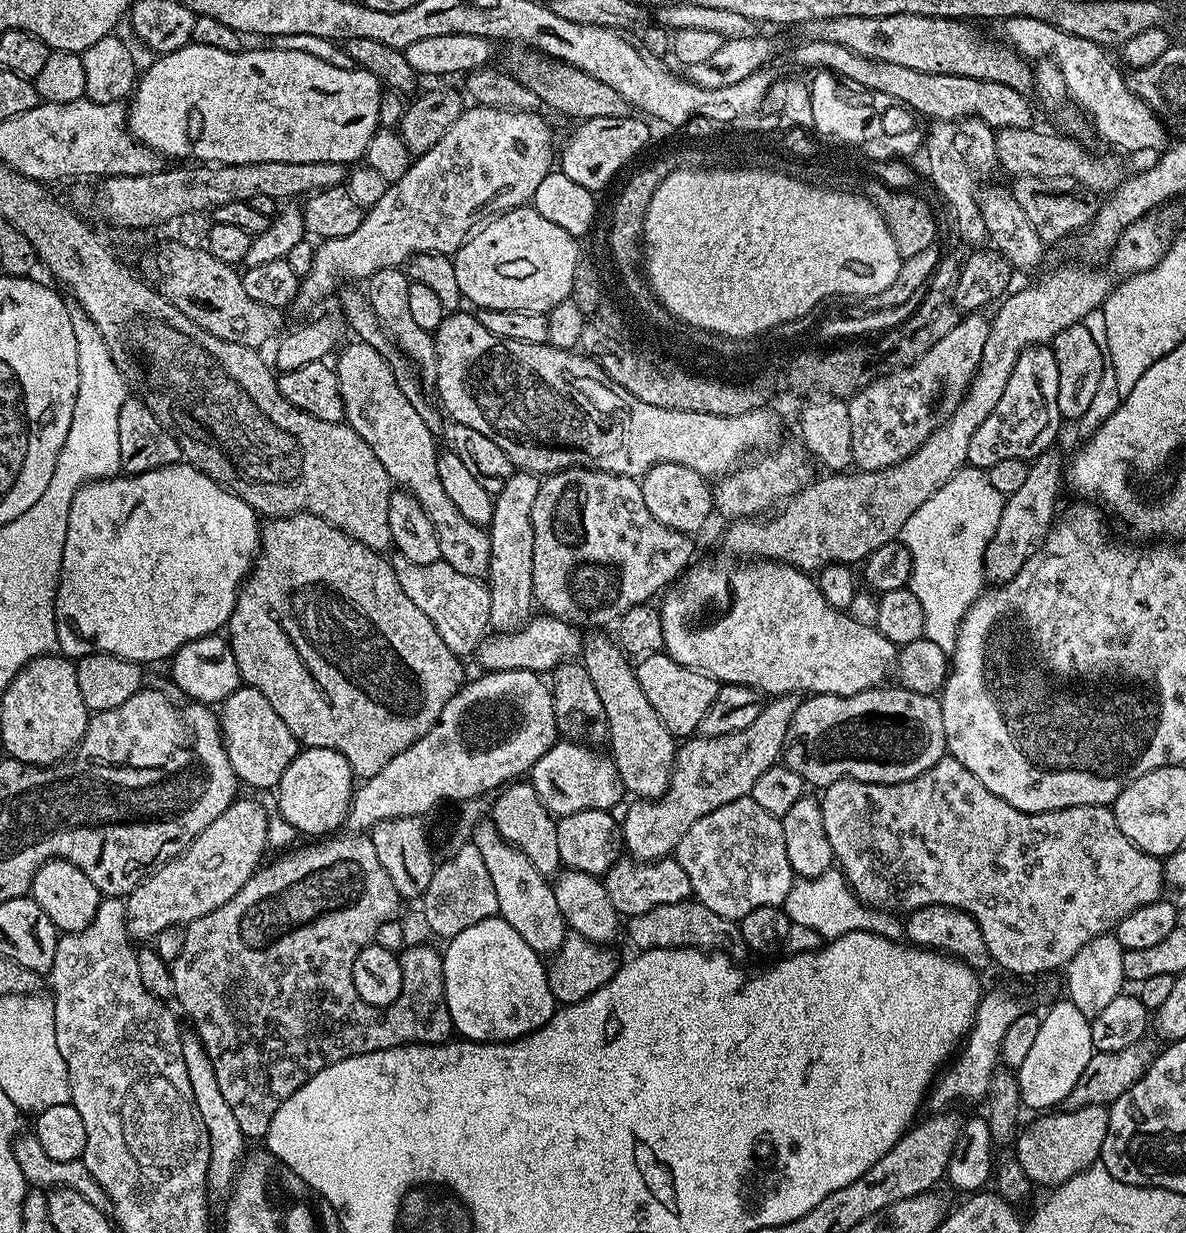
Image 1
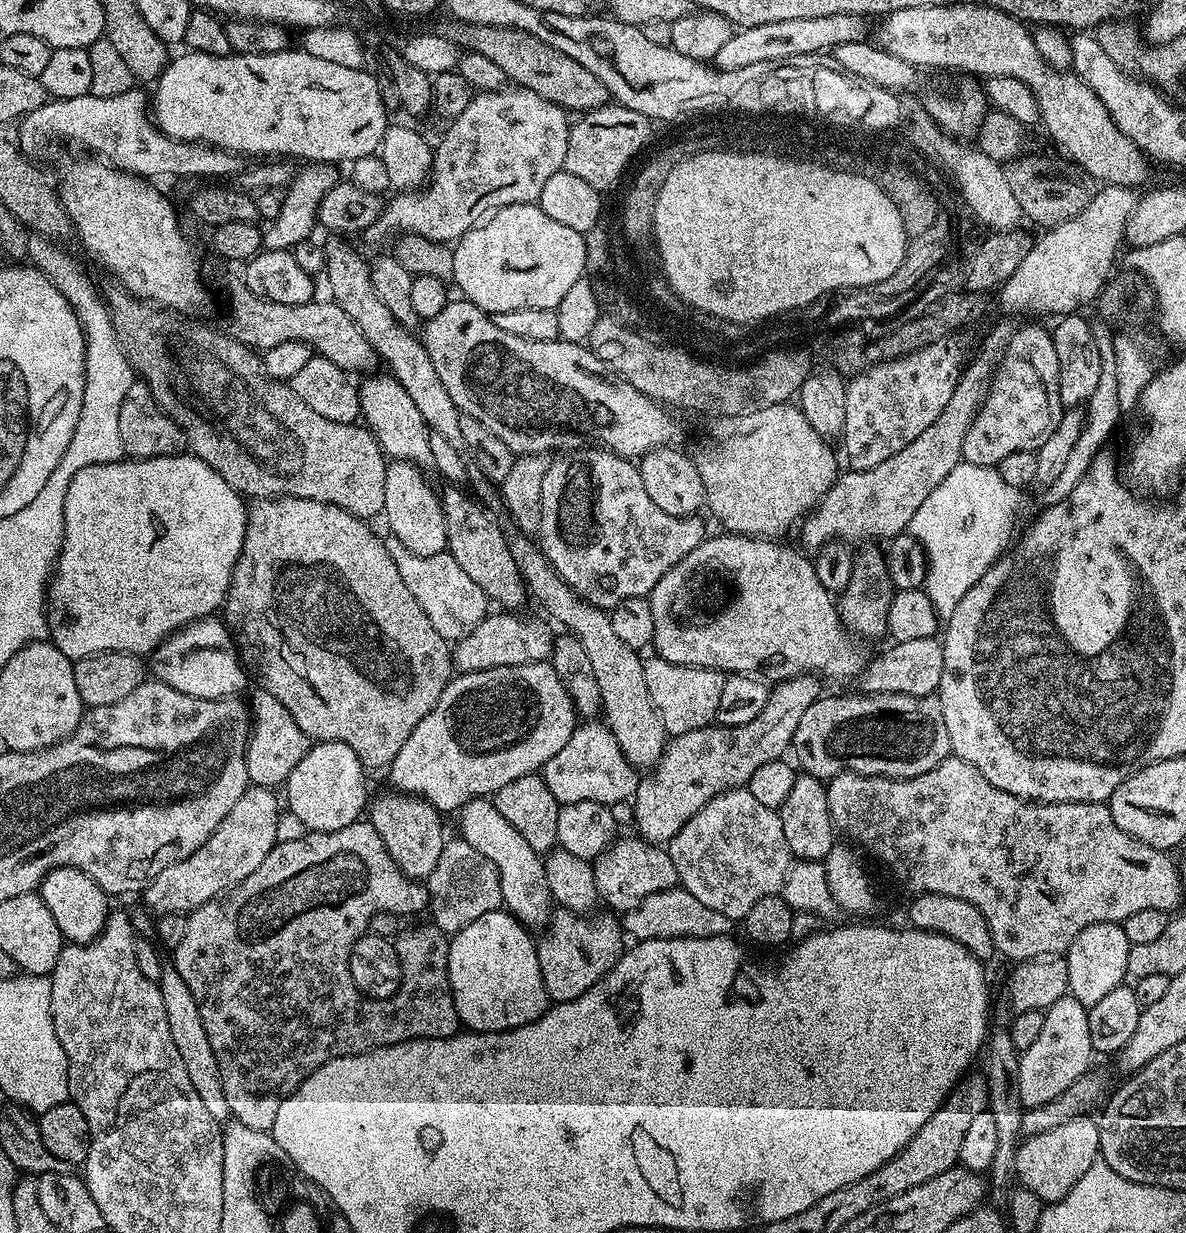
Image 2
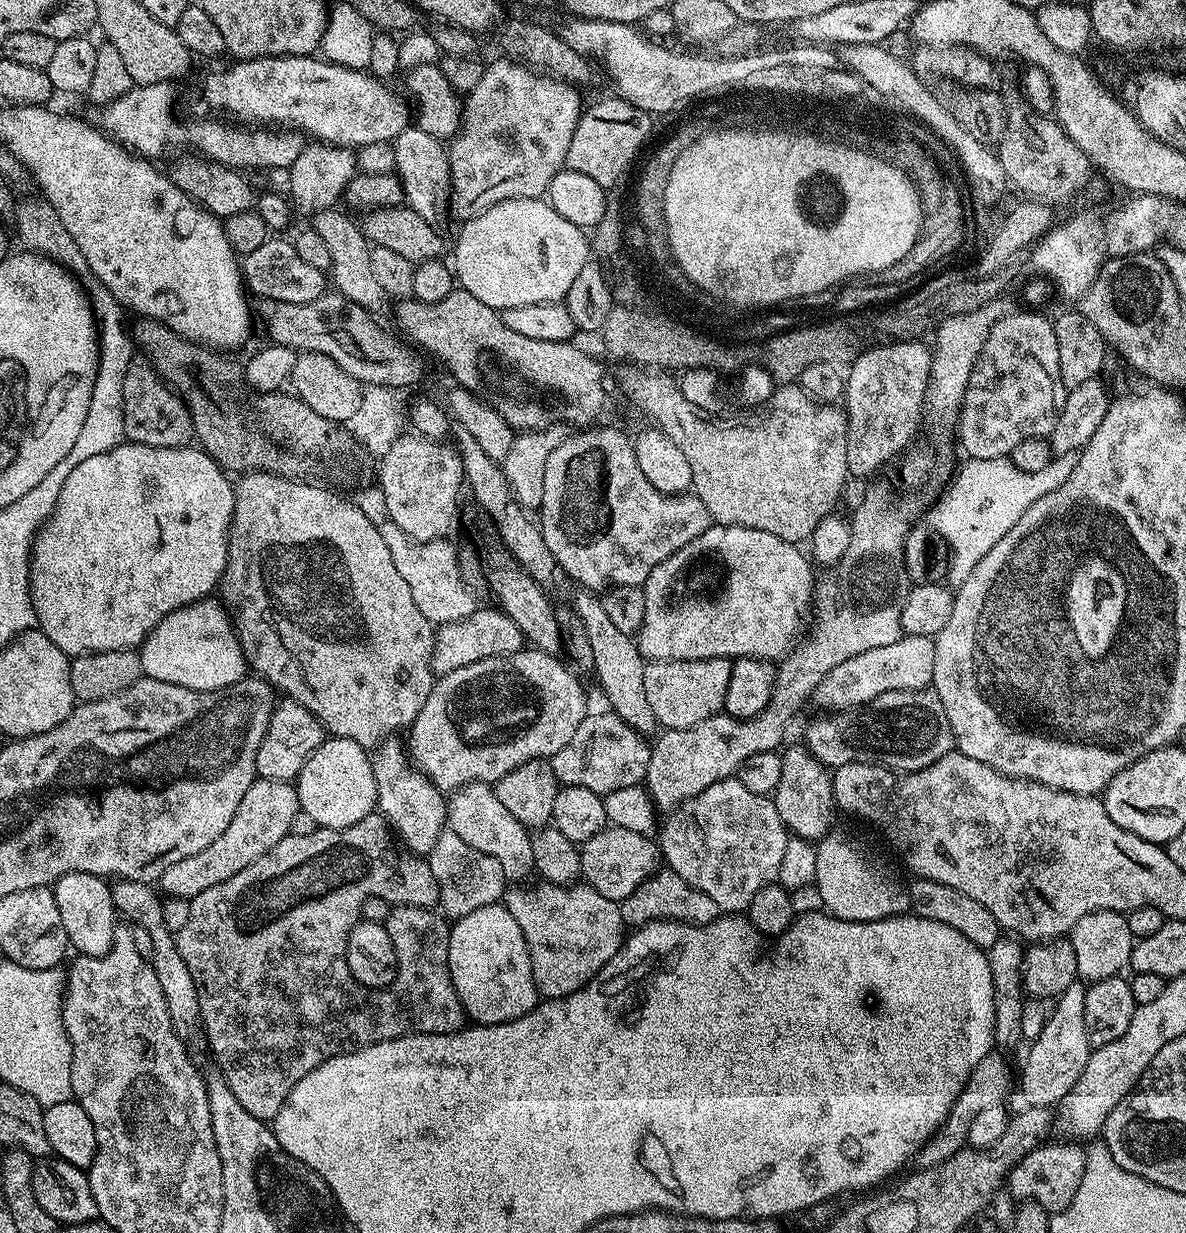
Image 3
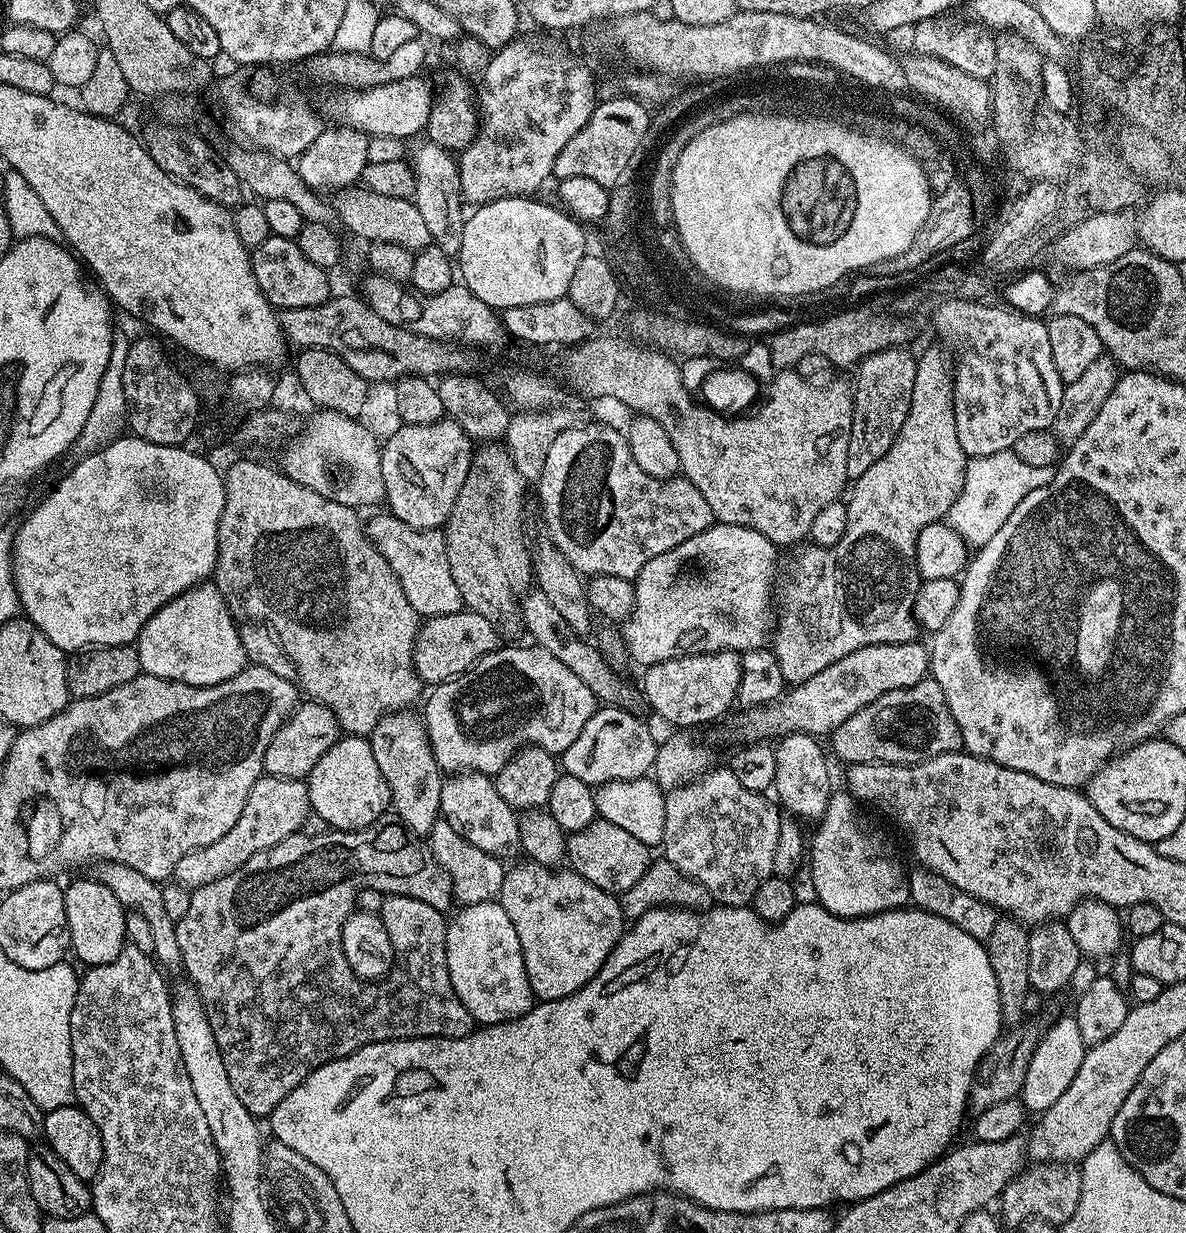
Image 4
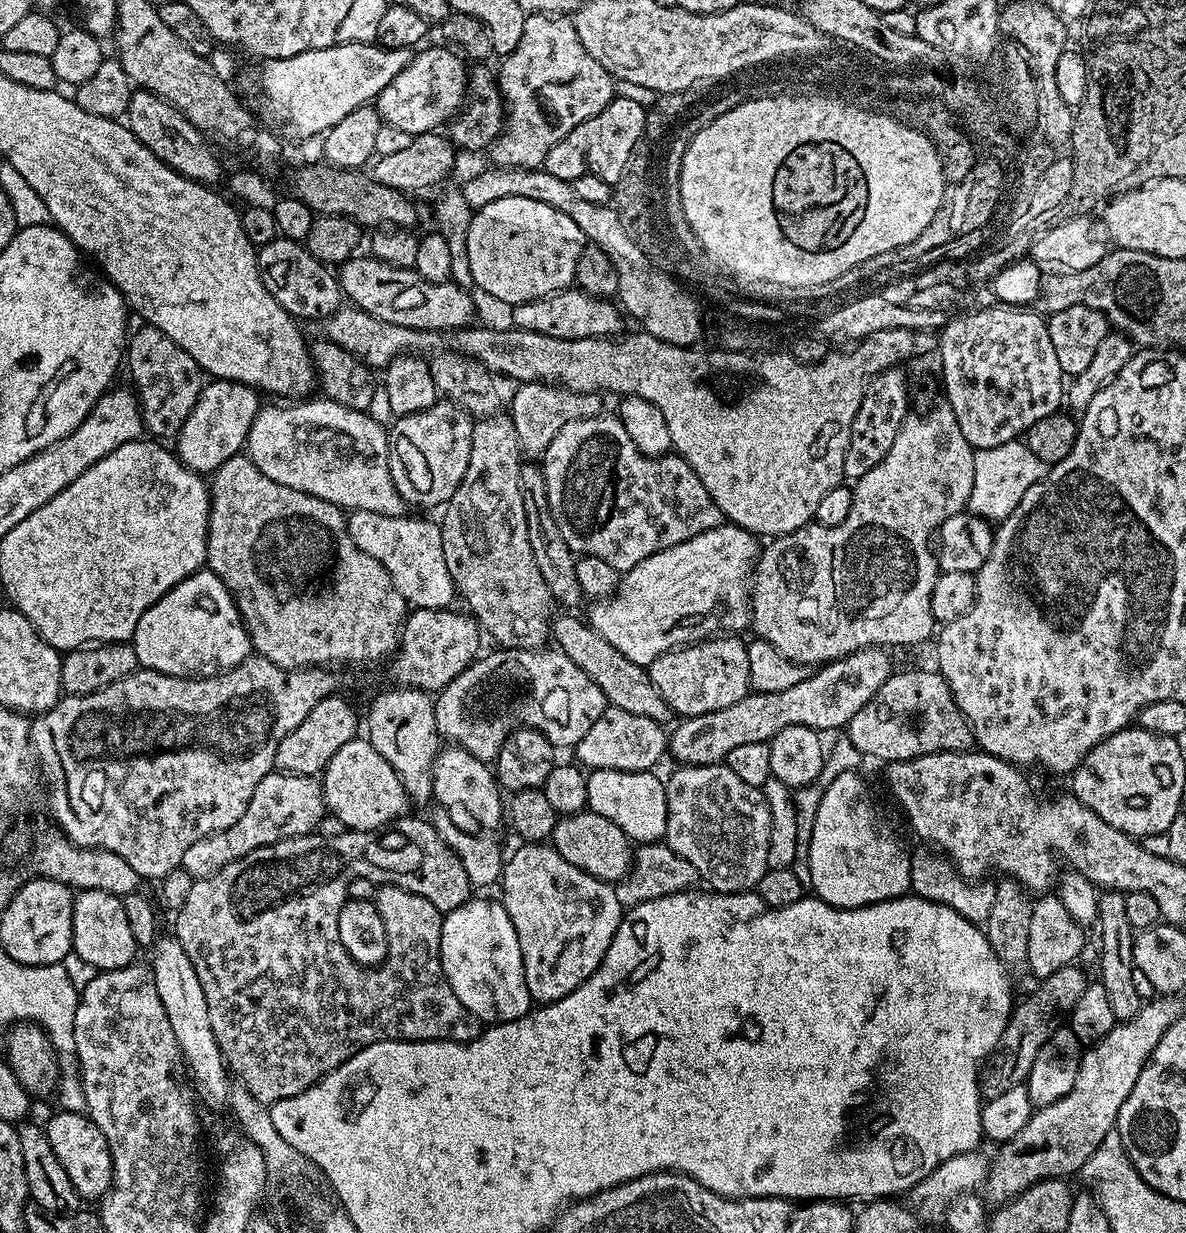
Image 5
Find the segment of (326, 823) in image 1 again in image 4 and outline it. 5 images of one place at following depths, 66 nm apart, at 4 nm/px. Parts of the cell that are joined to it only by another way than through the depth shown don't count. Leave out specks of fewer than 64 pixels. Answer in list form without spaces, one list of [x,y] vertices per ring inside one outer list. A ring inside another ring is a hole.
[[[348,734],[337,740],[331,750],[318,758],[318,766],[306,777],[306,783],[311,811],[322,817],[329,829],[341,833],[371,829],[390,804],[388,783],[382,770],[378,770],[378,762],[374,762],[371,743],[363,736]]]

